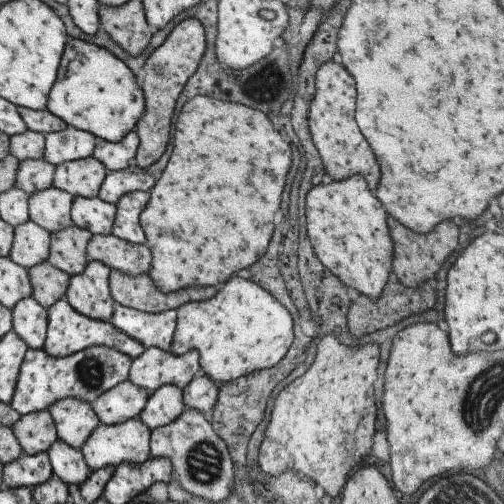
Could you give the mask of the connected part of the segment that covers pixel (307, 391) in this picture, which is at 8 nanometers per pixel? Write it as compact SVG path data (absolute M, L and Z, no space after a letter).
M326 335L319 342L315 352L316 360L310 366L310 372L302 374L290 386L285 386L276 396L268 423L264 440L258 453L260 468L270 474L278 476L286 470L294 470L298 475L314 480L322 486L326 494L336 498L348 478L348 472L358 466L372 448L372 436L376 432L376 398L374 398L374 382L376 382L376 368L380 358L376 343L367 341L363 347L349 347L341 343L334 335Z

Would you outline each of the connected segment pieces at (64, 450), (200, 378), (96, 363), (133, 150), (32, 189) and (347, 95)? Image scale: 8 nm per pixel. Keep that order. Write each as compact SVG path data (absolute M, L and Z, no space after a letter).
M58 439L47 450L54 476L67 485L81 485L91 475L92 470L86 464L81 449L75 449Z
M199 373L183 388L183 401L187 407L208 412L213 410L219 397L219 388L206 374Z
M93 346L67 357L50 356L43 348L28 349L24 355L16 390L9 404L20 415L46 410L60 399L77 398L92 403L103 392L128 380L133 360L107 346Z
M135 130L130 131L120 142L108 142L98 138L93 157L97 158L109 171L121 171L128 168L128 162L136 156L139 136Z
M44 157L24 159L19 162L15 186L30 196L53 185L55 170L56 167Z
M328 62L328 64L323 64L316 73L315 95L309 106L308 124L311 139L320 153L327 175L333 181L346 180L346 178L350 178L354 174L362 174L366 178L370 190L374 190L378 186L378 180L380 180L380 168L378 168L378 162L376 162L376 156L374 156L372 148L364 140L364 136L360 134L360 128L358 128L356 120L354 120L354 104L356 104L354 78L342 66L338 66L337 63Z

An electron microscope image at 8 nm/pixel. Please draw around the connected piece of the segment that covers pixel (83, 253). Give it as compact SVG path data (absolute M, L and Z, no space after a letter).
M74 224L52 233L47 260L71 277L79 275L90 261L87 256L87 244L92 237L93 234L89 230Z

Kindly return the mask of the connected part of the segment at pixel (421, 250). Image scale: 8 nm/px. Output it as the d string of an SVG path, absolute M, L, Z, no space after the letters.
M388 218L388 226L390 226L390 236L394 240L393 278L405 287L416 289L424 287L425 284L432 284L446 258L458 248L458 228L452 222L438 224L427 236L404 228L394 218Z

